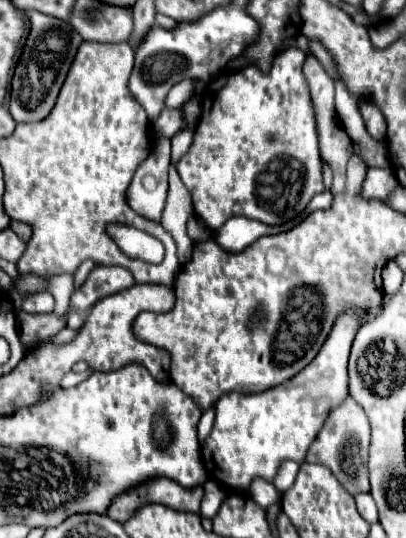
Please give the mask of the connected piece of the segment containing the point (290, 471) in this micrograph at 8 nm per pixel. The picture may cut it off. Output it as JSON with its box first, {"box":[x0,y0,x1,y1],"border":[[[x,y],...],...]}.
{"box":[274,460,298,492],"border":[[[284,460],[284,462],[280,462],[278,472],[276,472],[276,478],[274,478],[276,490],[282,492],[282,490],[290,488],[290,486],[294,484],[296,472],[298,472],[298,462],[294,462],[294,460]]]}

